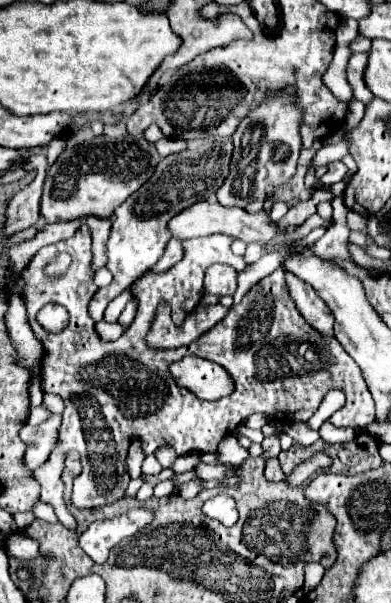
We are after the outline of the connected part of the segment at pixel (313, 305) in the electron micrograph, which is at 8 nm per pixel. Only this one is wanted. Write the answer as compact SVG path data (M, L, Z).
M286 274L286 282L288 282L290 296L296 302L296 308L300 310L300 314L306 318L306 322L320 334L332 336L334 334L334 316L332 316L330 308L326 308L326 304L316 296L314 288L292 274Z

